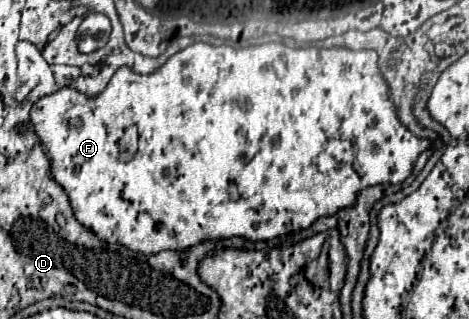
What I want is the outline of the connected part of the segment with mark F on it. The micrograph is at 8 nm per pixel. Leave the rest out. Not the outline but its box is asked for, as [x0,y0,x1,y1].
[31,42,433,256]

